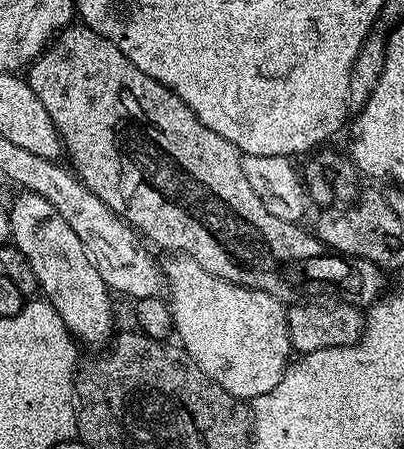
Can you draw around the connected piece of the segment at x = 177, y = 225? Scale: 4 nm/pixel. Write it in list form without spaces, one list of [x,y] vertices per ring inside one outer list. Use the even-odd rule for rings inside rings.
[[[71,24],[55,37],[54,41],[42,51],[39,58],[35,58],[30,63],[28,81],[32,92],[36,92],[40,96],[40,104],[44,104],[44,108],[48,108],[48,116],[52,116],[52,124],[57,128],[58,137],[62,140],[65,157],[70,157],[69,165],[72,167],[73,173],[82,179],[82,183],[93,194],[100,196],[100,200],[104,200],[104,204],[108,204],[108,208],[112,208],[112,212],[117,214],[123,222],[133,227],[139,235],[146,234],[147,243],[155,242],[160,249],[166,250],[162,252],[184,254],[187,258],[196,260],[196,264],[200,264],[200,268],[204,268],[204,272],[212,272],[212,276],[247,286],[253,290],[268,292],[283,304],[290,304],[295,300],[305,299],[307,296],[338,293],[337,297],[341,301],[366,308],[383,293],[382,278],[384,278],[384,274],[377,266],[363,258],[347,258],[345,254],[337,254],[331,246],[324,245],[309,229],[301,230],[303,227],[299,223],[280,220],[280,216],[272,216],[272,212],[268,212],[268,208],[264,208],[264,200],[260,200],[260,196],[256,196],[256,192],[252,192],[252,184],[248,184],[248,179],[244,176],[242,151],[237,150],[228,140],[224,140],[224,136],[212,132],[212,128],[205,126],[194,115],[192,108],[188,108],[188,104],[184,104],[184,100],[180,100],[180,96],[176,96],[164,84],[152,80],[152,76],[148,76],[148,72],[140,72],[140,68],[136,68],[136,64],[132,64],[132,60],[128,60],[128,56],[124,56],[124,52],[120,52],[120,48],[116,48],[116,44],[112,44],[112,40],[92,32],[87,26]]]

